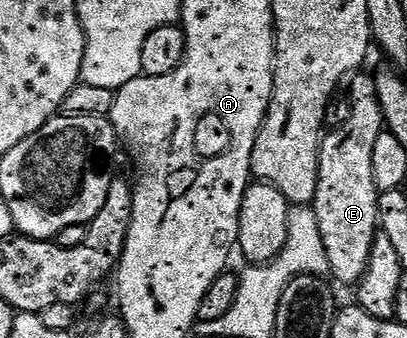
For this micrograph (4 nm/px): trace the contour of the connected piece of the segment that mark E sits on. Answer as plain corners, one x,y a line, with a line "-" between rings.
358,73
349,80
350,83
350,116
339,131
325,136
322,147
318,151
318,180
312,204
316,213
316,221
320,225
320,237
324,241
324,253
328,253
330,275
342,283
356,285
368,269
368,261
372,257
374,239
380,234
378,229
378,196
376,177
372,177
372,153
376,146
376,137
384,129
380,97
376,93
374,75

